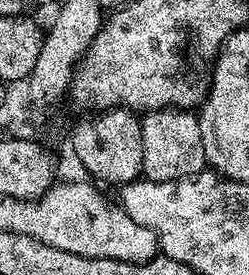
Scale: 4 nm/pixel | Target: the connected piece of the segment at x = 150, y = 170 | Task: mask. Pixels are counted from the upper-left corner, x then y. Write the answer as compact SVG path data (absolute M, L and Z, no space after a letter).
M168 109L146 114L143 126L143 172L146 180L183 181L186 177L197 177L208 168L205 147L201 139L198 118L189 111Z

